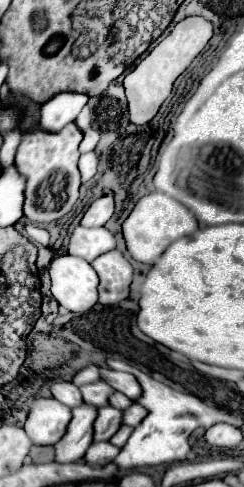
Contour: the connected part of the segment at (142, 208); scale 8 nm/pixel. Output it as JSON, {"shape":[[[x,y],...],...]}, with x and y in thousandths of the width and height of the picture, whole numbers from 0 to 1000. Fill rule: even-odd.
{"shape":[[[602,398],[553,419],[545,435],[504,456],[504,485],[520,497],[520,513],[553,534],[627,542],[709,493],[766,485],[783,489],[807,476],[807,468],[816,468],[807,448],[742,415],[684,398]]]}

